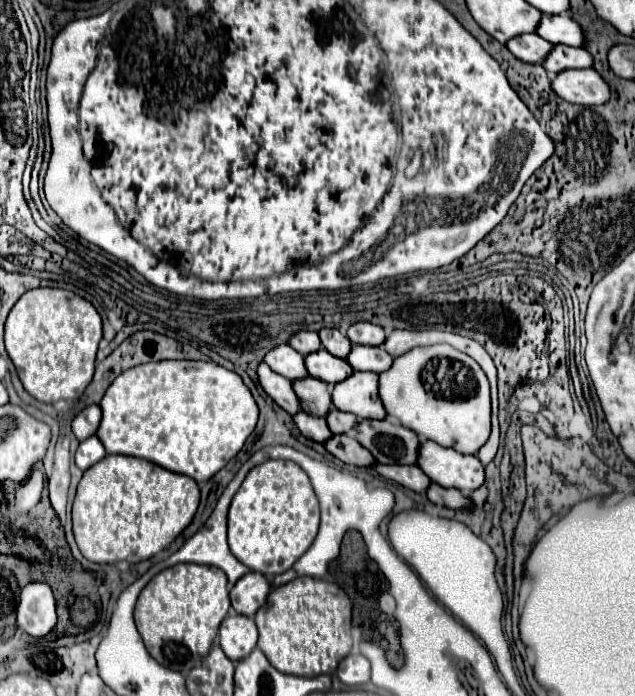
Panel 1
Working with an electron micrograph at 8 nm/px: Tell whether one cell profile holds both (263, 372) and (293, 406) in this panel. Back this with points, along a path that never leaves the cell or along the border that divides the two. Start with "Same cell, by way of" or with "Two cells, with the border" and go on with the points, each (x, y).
Same cell, by way of (277, 393), (292, 400)

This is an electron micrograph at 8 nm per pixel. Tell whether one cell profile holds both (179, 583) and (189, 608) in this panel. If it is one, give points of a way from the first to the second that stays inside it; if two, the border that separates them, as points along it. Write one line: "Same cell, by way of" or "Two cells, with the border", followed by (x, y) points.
Same cell, by way of (188, 598), (193, 607)

